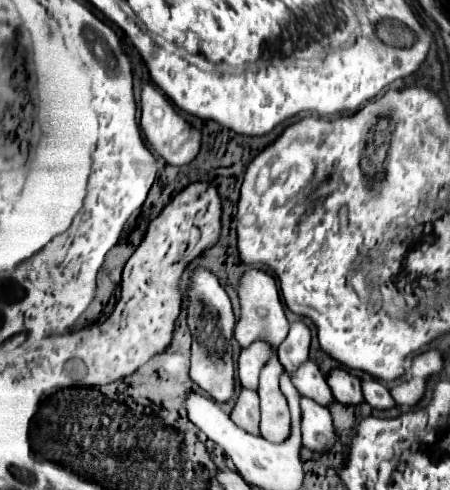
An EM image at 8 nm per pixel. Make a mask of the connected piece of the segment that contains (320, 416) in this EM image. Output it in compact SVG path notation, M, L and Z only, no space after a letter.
M302 395L300 409L302 409L302 445L312 451L330 449L336 441L336 433L332 427L328 407Z

